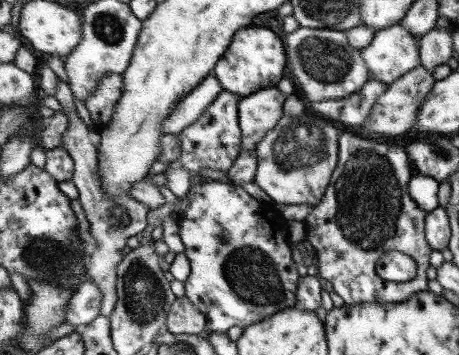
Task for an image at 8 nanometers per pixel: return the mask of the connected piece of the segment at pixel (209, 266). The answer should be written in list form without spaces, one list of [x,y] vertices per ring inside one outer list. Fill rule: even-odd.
[[[203,178],[191,182],[187,193],[190,204],[178,224],[184,252],[192,265],[192,272],[184,281],[185,295],[206,315],[204,334],[227,333],[235,325],[249,327],[287,307],[295,307],[301,275],[287,238],[289,221],[283,219],[275,207],[267,209],[262,201],[251,197],[243,187],[235,183]]]

